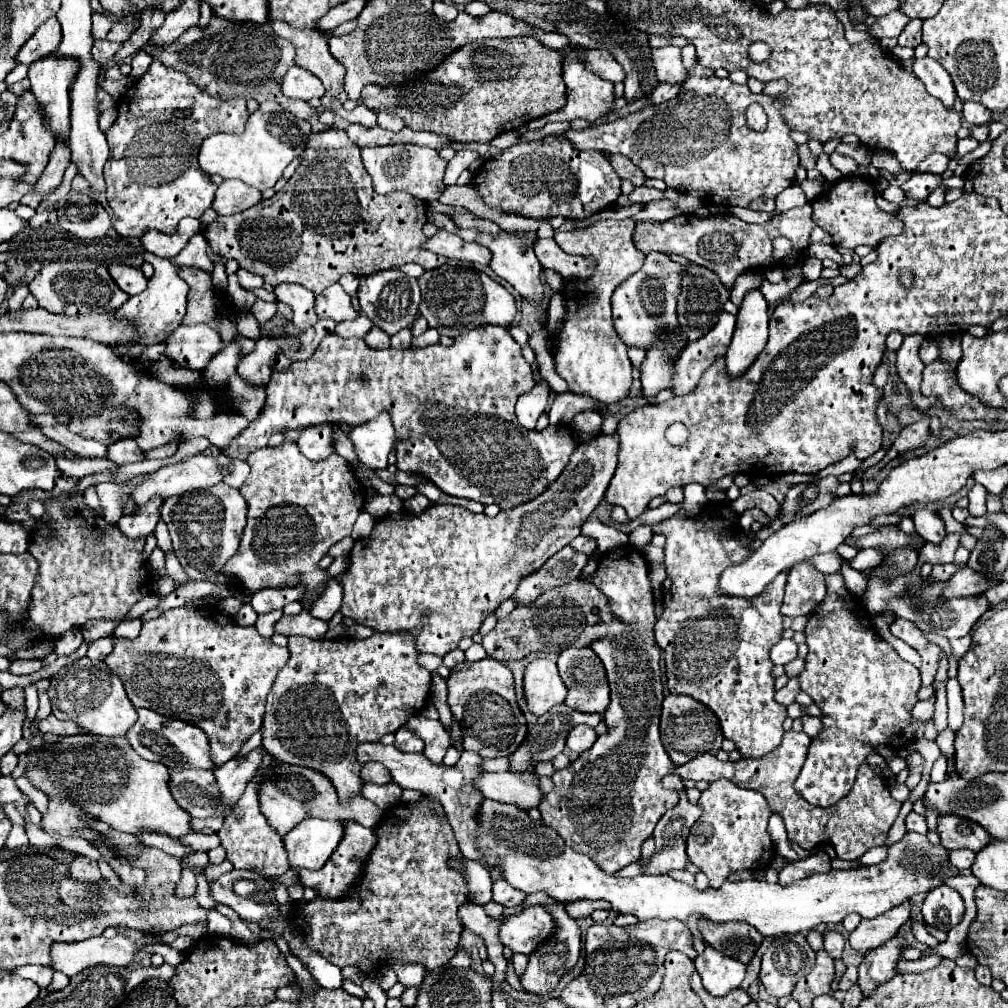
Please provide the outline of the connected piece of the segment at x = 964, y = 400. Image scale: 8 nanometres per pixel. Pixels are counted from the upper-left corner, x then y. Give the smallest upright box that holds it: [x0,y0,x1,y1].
[921,359,1003,423]

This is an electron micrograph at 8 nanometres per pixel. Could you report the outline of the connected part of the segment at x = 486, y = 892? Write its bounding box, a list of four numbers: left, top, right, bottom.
[451,859,491,905]

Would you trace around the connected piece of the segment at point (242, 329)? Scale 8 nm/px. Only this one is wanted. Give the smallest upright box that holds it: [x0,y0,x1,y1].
[239,313,261,341]

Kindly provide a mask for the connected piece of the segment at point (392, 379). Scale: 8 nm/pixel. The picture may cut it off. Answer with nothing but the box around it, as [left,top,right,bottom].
[221,327,579,509]

